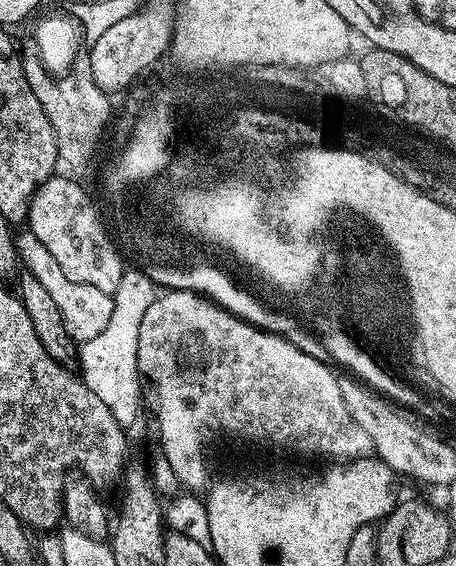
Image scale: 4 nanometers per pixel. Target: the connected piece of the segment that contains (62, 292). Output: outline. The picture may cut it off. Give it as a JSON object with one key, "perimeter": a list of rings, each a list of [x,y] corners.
{"perimeter":[[[24,232],[16,238],[16,251],[20,254],[20,261],[27,273],[33,274],[36,279],[46,288],[50,300],[58,304],[58,312],[62,312],[62,320],[66,320],[66,332],[70,332],[72,341],[79,344],[86,340],[94,340],[98,332],[103,332],[106,324],[110,324],[110,316],[114,316],[114,300],[111,294],[98,292],[98,288],[90,288],[90,284],[78,284],[62,272],[58,260],[42,248],[42,240],[30,232]]]}

